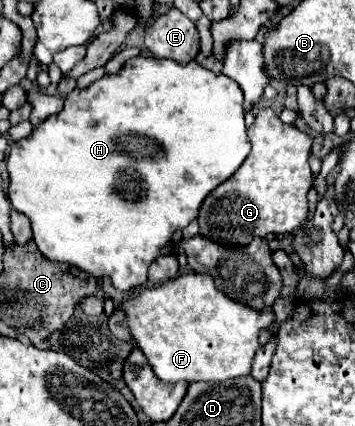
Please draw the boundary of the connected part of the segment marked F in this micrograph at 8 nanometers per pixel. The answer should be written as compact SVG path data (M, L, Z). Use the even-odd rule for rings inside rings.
M198 273L178 275L158 287L150 287L150 289L146 287L136 293L124 295L118 309L126 317L126 325L132 335L132 341L142 349L156 377L162 383L176 383L176 381L188 381L188 383L190 381L214 381L218 383L218 381L226 381L232 377L250 375L252 357L256 349L260 347L258 333L264 327L272 329L272 323L274 323L272 309L264 309L264 313L256 313L254 309L248 309L246 305L240 305L224 297L214 287L212 277L198 275Z

